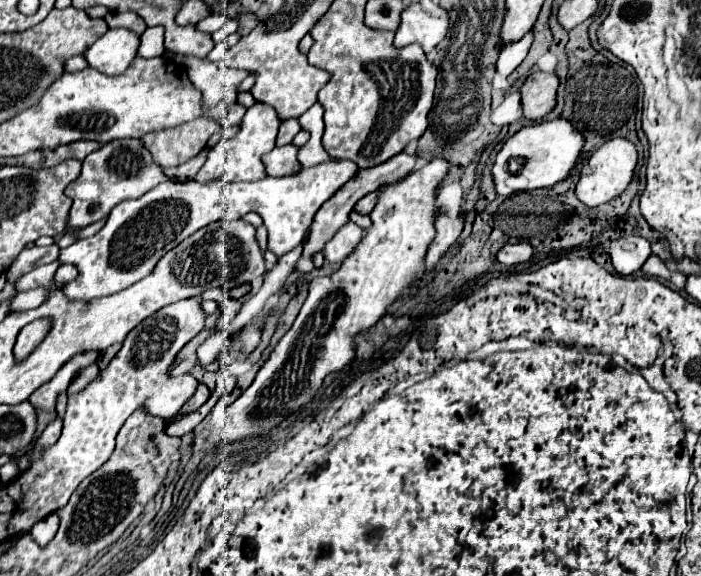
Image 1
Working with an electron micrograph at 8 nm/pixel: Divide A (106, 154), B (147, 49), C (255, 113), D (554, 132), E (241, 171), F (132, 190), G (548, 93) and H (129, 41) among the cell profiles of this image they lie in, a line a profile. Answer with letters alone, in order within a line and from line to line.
A F
B
C E
D
G
H

